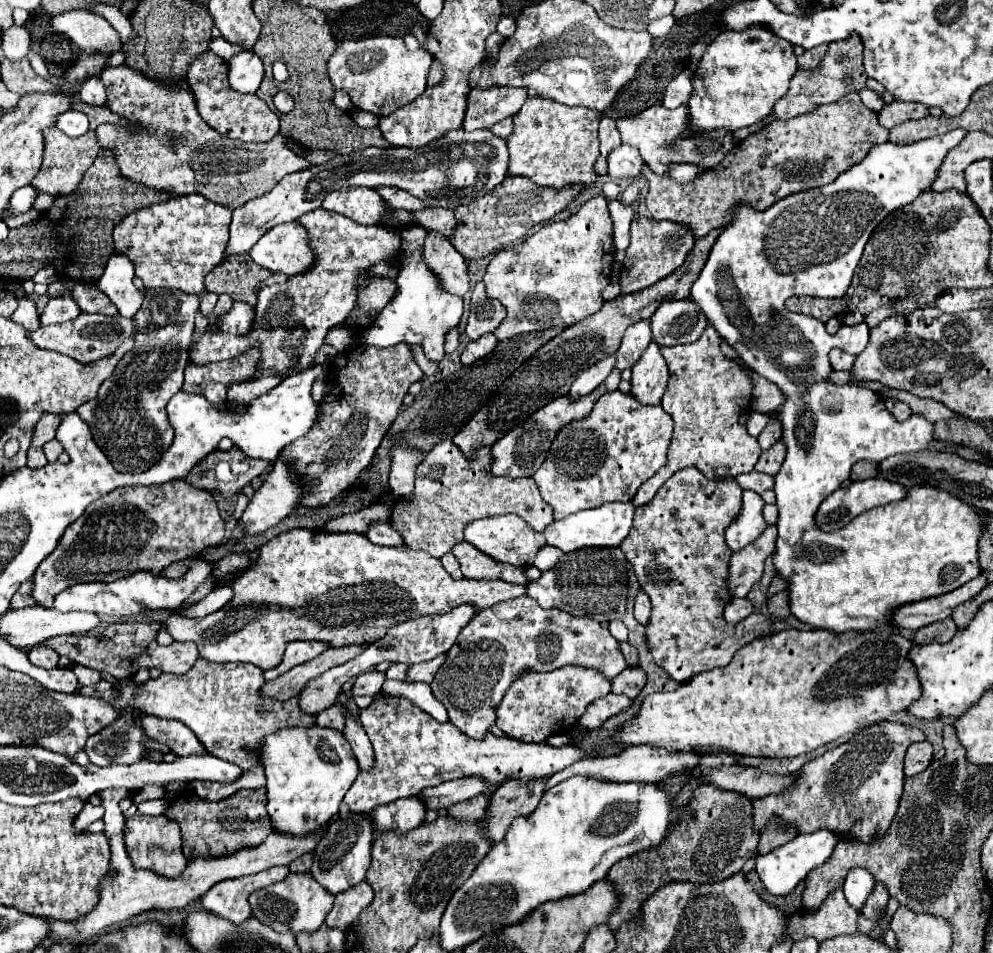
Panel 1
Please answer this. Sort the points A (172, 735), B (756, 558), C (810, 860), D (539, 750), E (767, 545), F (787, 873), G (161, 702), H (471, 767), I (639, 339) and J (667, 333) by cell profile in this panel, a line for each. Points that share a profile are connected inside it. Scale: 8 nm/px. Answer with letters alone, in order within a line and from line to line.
A
B E
C F
D H
G
I
J

